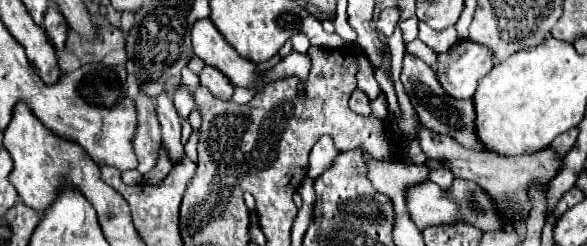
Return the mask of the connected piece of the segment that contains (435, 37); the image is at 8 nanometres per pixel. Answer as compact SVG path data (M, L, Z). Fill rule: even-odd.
M420 23L420 35L418 35L418 39L424 41L432 51L446 53L452 45L458 43L458 33L456 33L454 25L444 29L444 31L434 31L426 23Z

